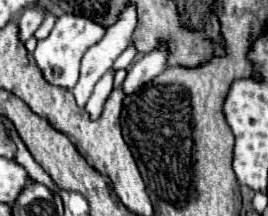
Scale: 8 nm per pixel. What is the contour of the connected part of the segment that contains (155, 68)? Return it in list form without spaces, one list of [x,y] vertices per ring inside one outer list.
[[[158,43],[158,47],[154,51],[148,51],[142,59],[138,59],[128,71],[128,77],[124,81],[124,93],[130,95],[138,87],[146,85],[156,75],[160,75],[166,69],[168,57],[170,57],[170,49],[166,47],[166,43]]]

